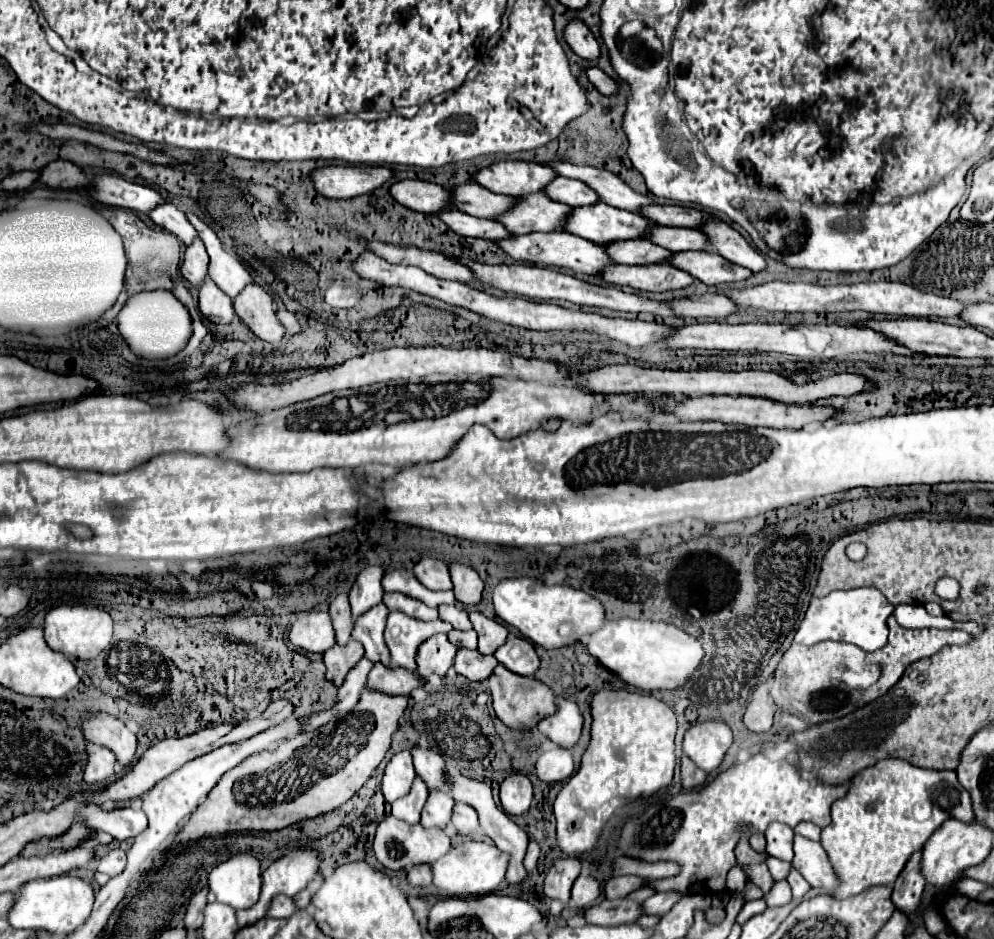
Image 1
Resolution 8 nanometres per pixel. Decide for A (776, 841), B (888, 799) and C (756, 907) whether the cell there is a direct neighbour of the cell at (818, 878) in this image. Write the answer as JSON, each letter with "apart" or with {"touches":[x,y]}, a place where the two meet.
{"A":{"touches":[792,848]},"B":{"touches":[832,866]},"C":"apart"}

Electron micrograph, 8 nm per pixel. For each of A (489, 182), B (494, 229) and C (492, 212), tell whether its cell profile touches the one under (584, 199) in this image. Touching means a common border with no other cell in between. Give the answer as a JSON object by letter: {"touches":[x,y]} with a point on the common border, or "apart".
{"A":{"touches":[549,182]},"B":"apart","C":"apart"}

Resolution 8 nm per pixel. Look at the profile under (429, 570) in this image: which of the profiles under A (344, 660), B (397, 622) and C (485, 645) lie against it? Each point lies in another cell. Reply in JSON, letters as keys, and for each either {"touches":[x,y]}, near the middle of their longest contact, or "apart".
{"A":"apart","B":"apart","C":"apart"}

